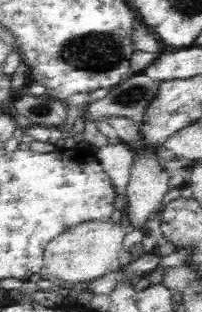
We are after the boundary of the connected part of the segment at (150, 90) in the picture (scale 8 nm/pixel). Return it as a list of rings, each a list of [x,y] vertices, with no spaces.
[[[134,73],[111,87],[103,99],[90,102],[83,110],[85,121],[107,122],[112,117],[125,117],[141,126],[146,116],[146,107],[158,92],[161,82],[143,73]]]

